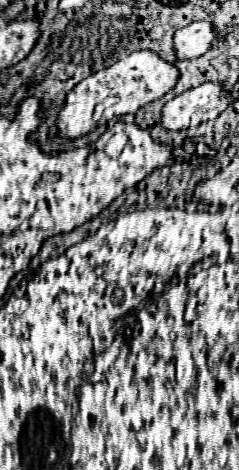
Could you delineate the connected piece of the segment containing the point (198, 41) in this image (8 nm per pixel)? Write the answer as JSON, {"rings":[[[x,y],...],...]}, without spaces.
{"rings":[[[205,20],[193,22],[185,28],[179,28],[173,36],[175,56],[177,58],[189,58],[189,60],[199,58],[209,50],[213,38],[215,38],[213,26]]]}

